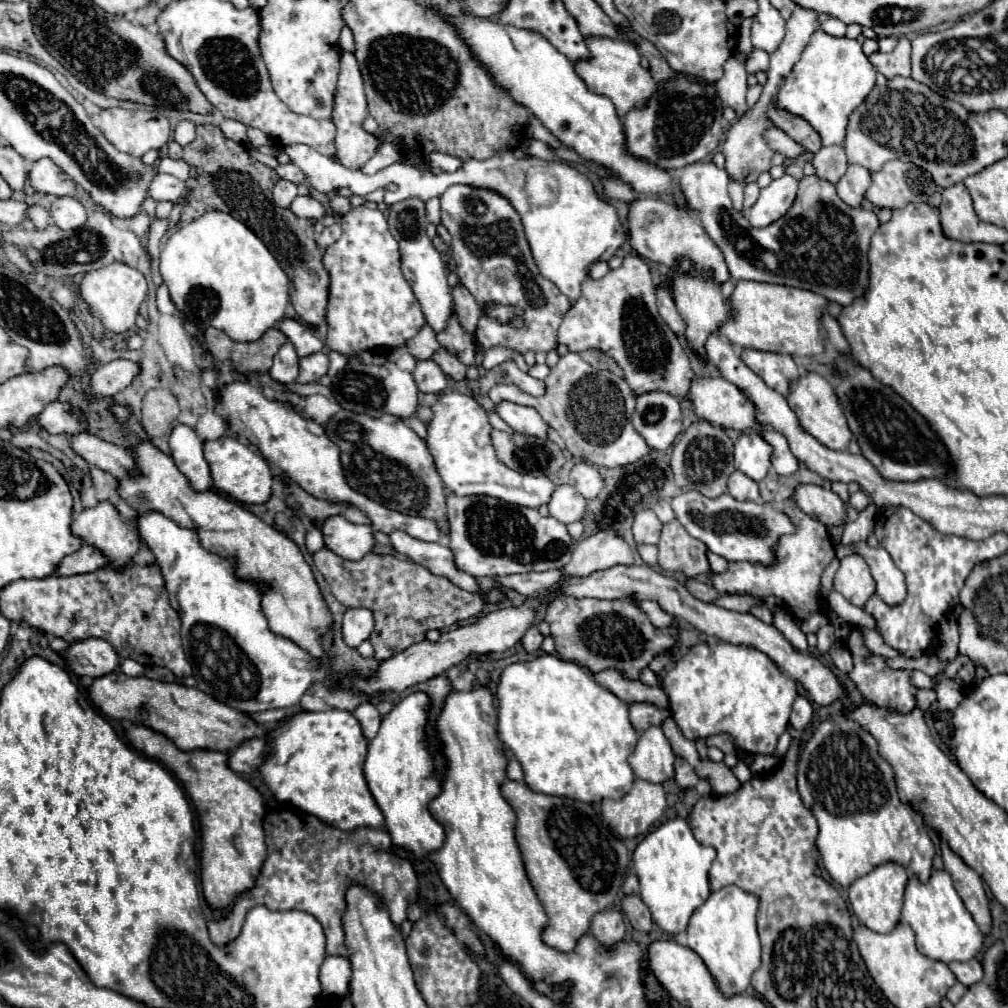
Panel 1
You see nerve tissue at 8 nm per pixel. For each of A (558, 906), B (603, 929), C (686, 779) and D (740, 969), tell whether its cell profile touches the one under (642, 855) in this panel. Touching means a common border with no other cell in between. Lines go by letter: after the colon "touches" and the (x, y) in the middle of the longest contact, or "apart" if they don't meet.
A: touches (630, 858)
B: apart
C: apart
D: touches (693, 912)

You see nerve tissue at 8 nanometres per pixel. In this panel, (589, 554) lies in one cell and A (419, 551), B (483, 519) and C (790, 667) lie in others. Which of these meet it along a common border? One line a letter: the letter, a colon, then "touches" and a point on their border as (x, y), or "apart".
A: apart
B: touches (570, 556)
C: touches (599, 570)

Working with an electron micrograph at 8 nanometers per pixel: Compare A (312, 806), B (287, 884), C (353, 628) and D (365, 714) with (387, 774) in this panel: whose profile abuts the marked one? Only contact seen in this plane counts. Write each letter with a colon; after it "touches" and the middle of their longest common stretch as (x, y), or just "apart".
A: touches (369, 788)
B: touches (388, 834)
C: apart
D: touches (377, 730)

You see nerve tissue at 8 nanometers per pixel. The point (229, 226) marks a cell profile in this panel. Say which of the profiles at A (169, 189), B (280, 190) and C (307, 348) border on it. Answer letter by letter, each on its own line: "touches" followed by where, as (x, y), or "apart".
A: apart
B: apart
C: touches (284, 318)

